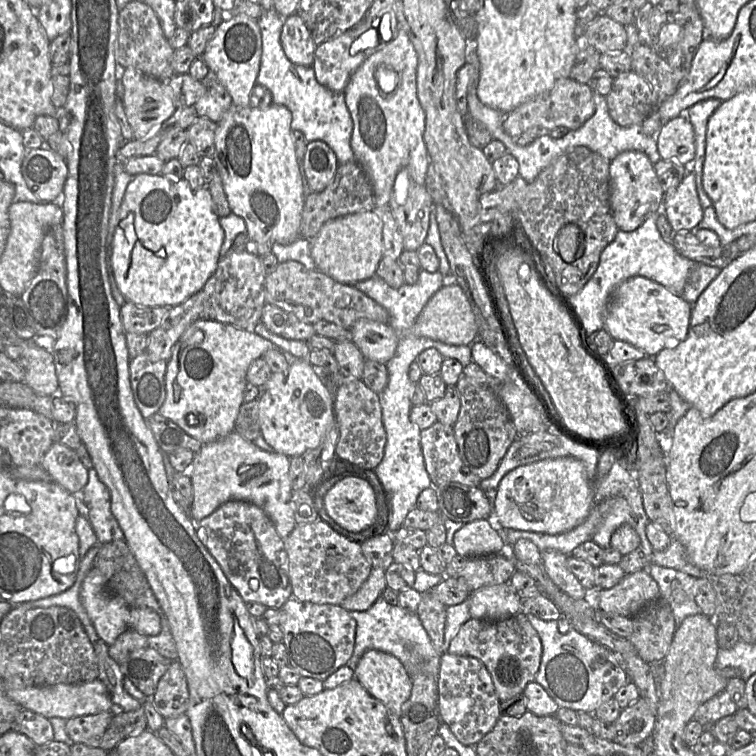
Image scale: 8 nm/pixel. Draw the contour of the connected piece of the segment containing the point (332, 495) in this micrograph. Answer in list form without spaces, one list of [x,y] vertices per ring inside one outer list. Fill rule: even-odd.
[[[354,475],[330,485],[324,496],[324,509],[339,526],[352,533],[369,529],[377,518],[372,486]]]

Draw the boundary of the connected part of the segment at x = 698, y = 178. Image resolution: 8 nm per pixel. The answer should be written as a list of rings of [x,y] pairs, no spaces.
[[[718,99],[703,100],[691,106],[684,114],[693,126],[695,133],[695,156],[690,165],[686,165],[686,167],[688,171],[692,171],[695,175],[695,183],[699,202],[701,207],[704,209],[712,205],[711,200],[705,193],[702,186],[702,171],[705,159],[707,122],[710,116],[719,107],[721,102],[723,101]]]

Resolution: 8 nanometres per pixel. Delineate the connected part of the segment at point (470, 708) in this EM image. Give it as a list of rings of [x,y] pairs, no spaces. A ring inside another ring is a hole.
[[[444,653],[437,677],[438,709],[441,722],[448,725],[463,745],[473,746],[489,733],[502,715],[501,701],[486,666],[471,656]]]

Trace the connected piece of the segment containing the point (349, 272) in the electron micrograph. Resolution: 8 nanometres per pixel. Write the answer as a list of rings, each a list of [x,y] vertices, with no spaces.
[[[364,211],[348,214],[326,222],[311,240],[311,256],[318,271],[335,281],[355,285],[376,275],[377,267],[383,257],[383,221],[377,211]]]

